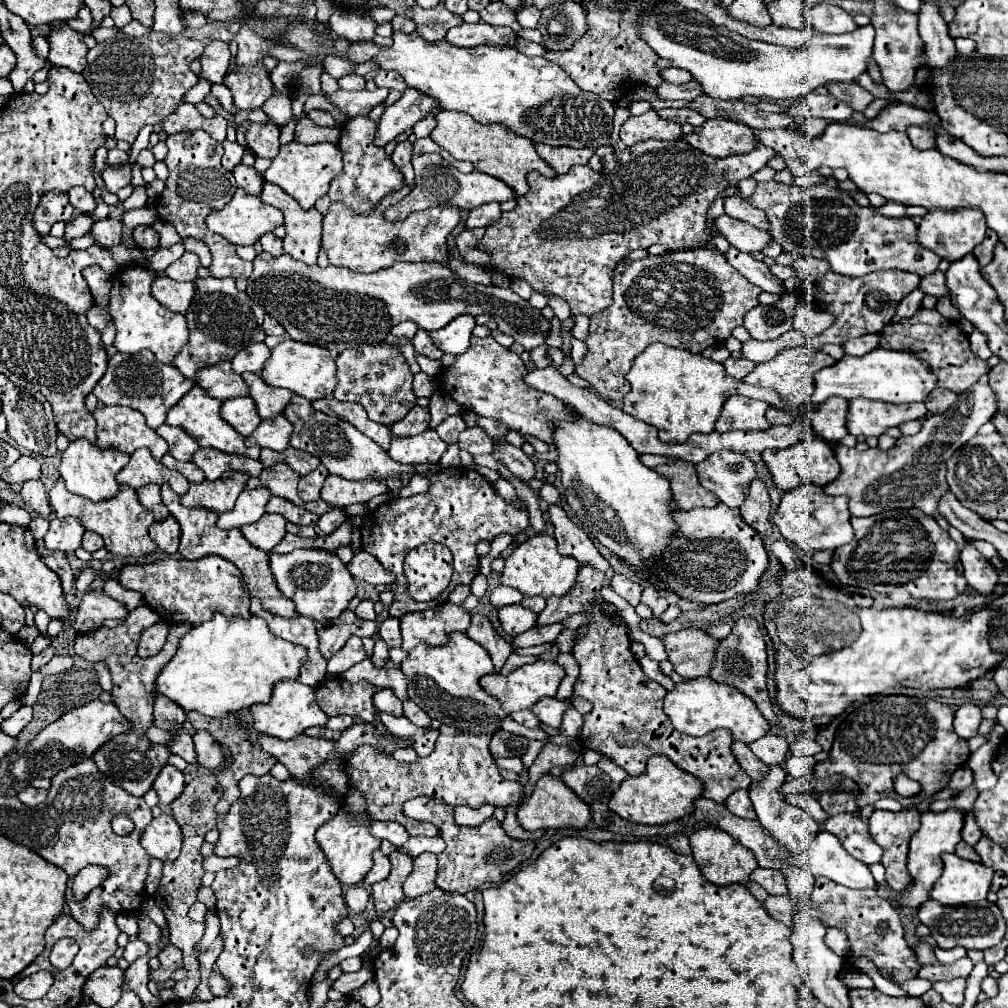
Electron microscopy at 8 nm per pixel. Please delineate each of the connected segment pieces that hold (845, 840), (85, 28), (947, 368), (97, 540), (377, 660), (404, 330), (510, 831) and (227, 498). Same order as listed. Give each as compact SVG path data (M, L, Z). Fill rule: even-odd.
M838 813L836 817L830 817L826 821L826 829L842 841L842 847L854 857L860 859L866 865L874 865L882 861L882 847L872 839L868 831L868 821L864 821L860 815L852 813ZM834 821L834 823L828 823Z
M82 7L80 15L76 19L72 19L72 21L68 21L68 25L72 29L80 31L80 33L90 33L90 29L92 29L92 15L90 15L90 11L86 7Z
M920 307L914 317L904 319L900 323L890 323L880 333L880 347L892 351L916 353L930 363L930 371L938 379L938 387L950 389L954 393L962 393L972 387L984 373L988 373L988 361L976 357L970 351L968 335L950 319L944 319L936 309Z
M86 531L86 533L84 533L84 539L82 539L82 547L84 547L86 551L94 553L94 551L98 551L98 549L104 547L104 539L102 539L102 535L96 535L96 533L92 533L92 531Z
M376 633L372 639L374 639L374 643L376 643L376 645L374 645L372 663L374 663L374 665L386 665L386 663L388 663L388 645L380 639L378 633Z
M402 321L402 323L392 327L392 335L396 335L396 337L400 337L400 335L412 337L416 331L418 331L418 325L414 321Z
M513 803L512 805L509 805L506 809L506 818L502 822L502 828L505 831L505 833L510 836L513 839L518 840L536 840L540 838L545 831L539 830L535 831L534 833L524 830L518 821L516 820L516 811L517 811L518 805L516 803Z
M244 471L225 472L216 481L190 483L188 493L180 499L186 507L206 507L218 513L230 511L250 475Z

